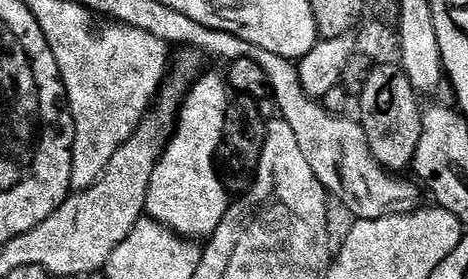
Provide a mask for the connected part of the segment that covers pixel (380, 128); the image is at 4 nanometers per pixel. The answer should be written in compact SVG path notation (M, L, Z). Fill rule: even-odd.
M376 65L371 71L363 93L358 95L359 115L357 121L363 127L369 148L373 156L386 170L403 172L412 165L421 140L423 110L419 102L420 95L415 93L413 84L403 75L398 65Z

